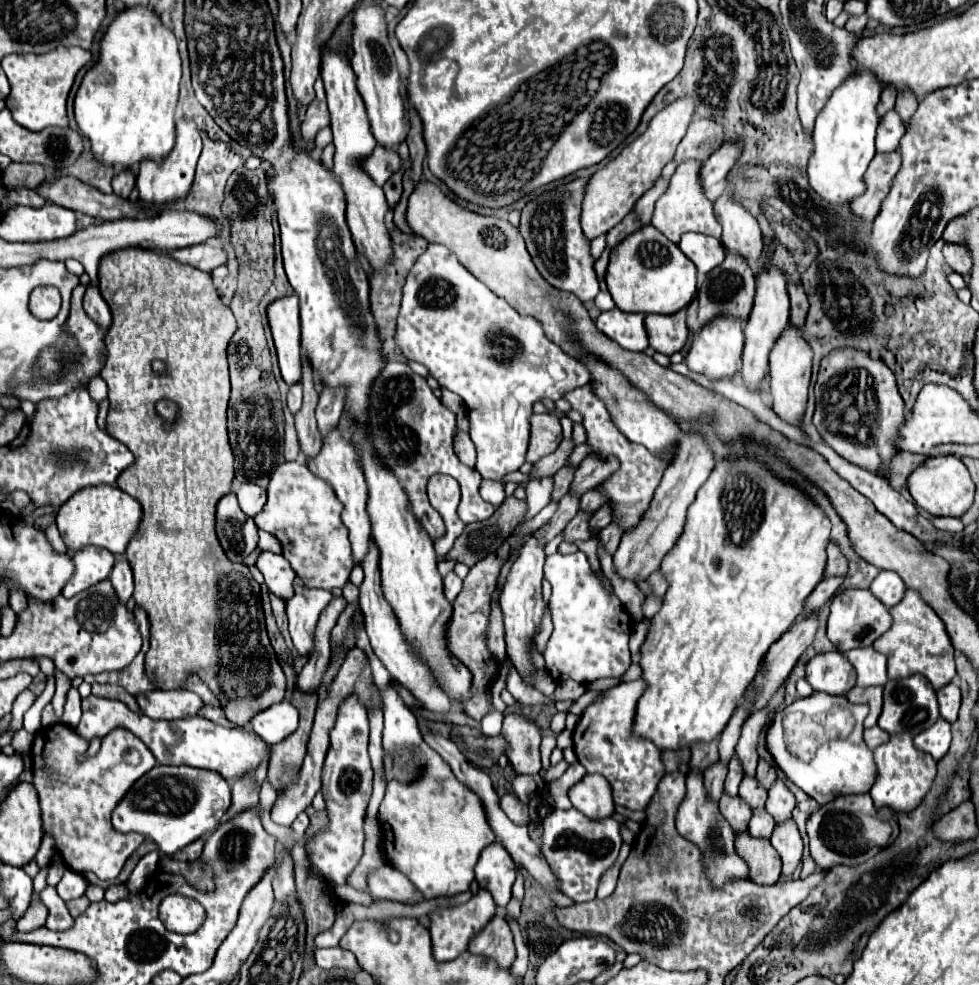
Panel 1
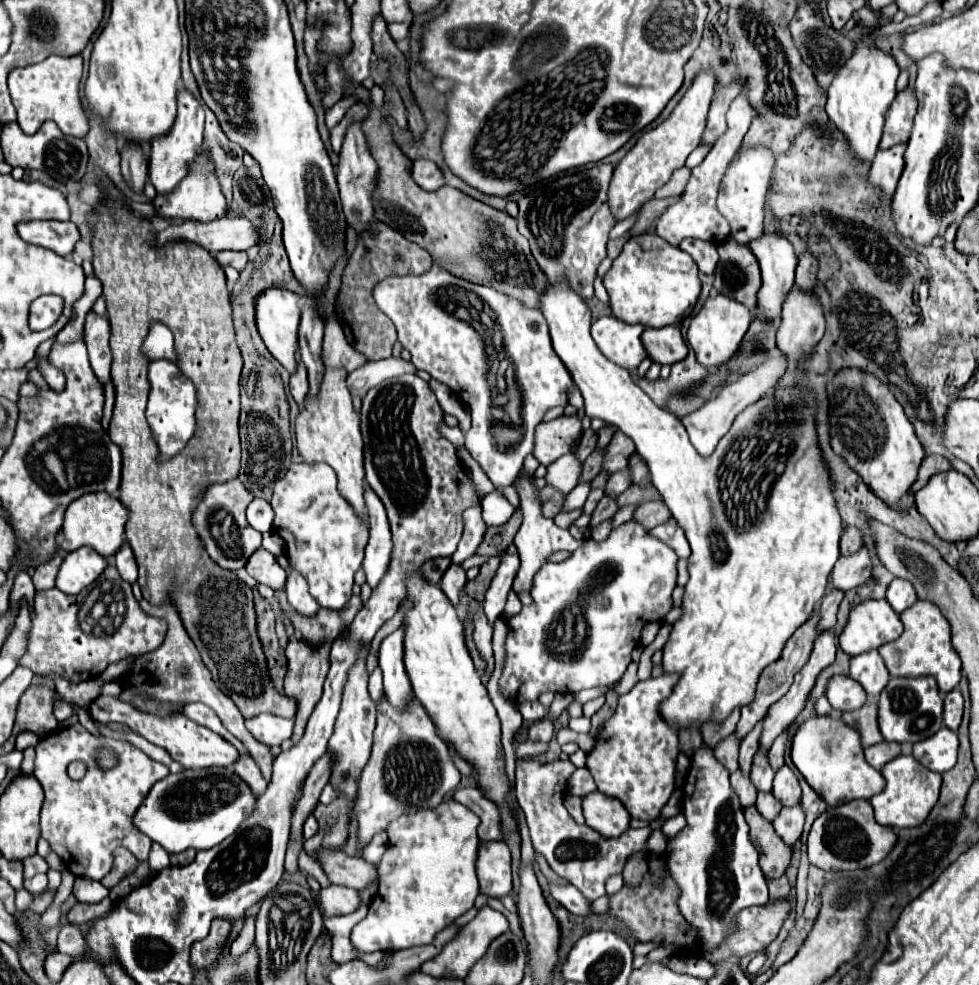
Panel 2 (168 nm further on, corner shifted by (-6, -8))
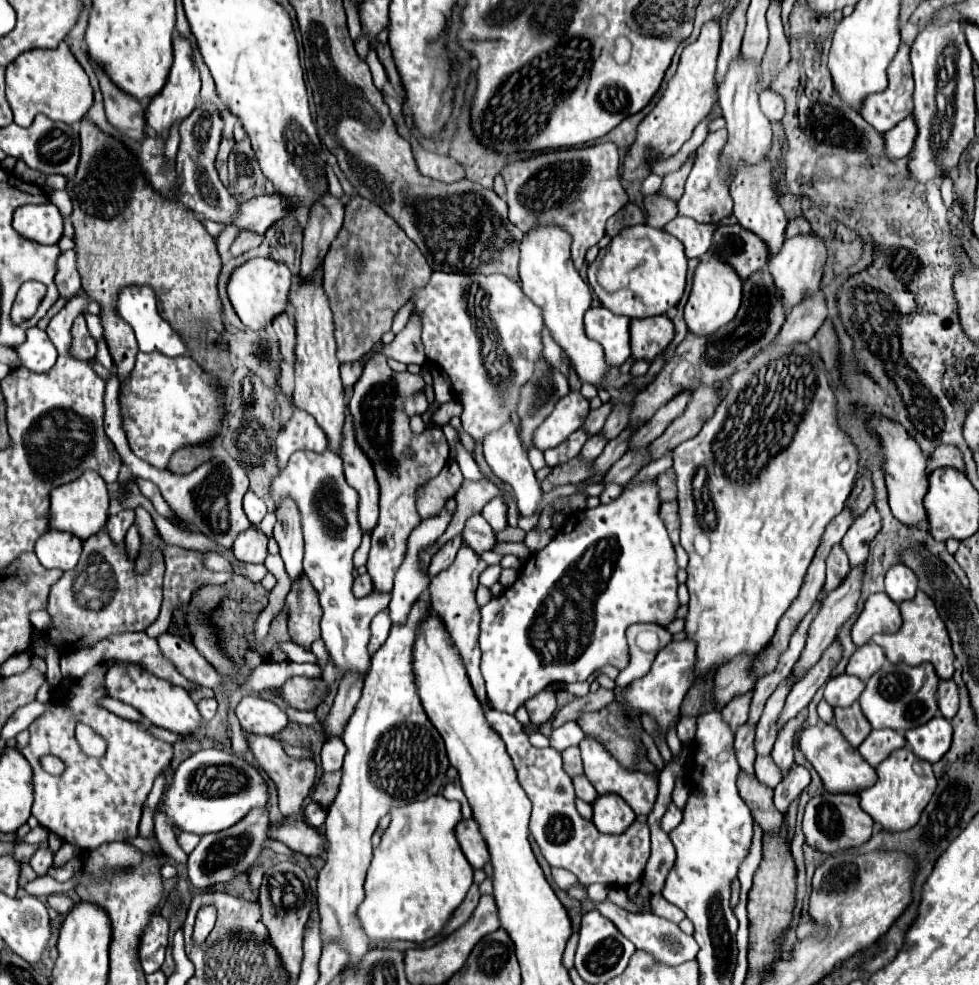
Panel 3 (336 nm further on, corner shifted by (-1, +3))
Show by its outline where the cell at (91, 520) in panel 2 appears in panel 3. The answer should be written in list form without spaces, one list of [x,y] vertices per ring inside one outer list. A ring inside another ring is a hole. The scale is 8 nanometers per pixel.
[[[83,473],[77,481],[69,485],[61,485],[51,493],[51,511],[49,511],[49,525],[55,531],[73,533],[79,539],[87,539],[97,535],[109,521],[109,491],[105,481],[99,473]]]

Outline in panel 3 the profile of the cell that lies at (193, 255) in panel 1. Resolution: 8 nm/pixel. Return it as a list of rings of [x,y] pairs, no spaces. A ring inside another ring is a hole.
[[[239,233],[229,251],[231,251],[233,257],[239,257],[241,253],[245,253],[245,251],[257,247],[261,241],[263,241],[261,235],[255,235],[255,233]]]

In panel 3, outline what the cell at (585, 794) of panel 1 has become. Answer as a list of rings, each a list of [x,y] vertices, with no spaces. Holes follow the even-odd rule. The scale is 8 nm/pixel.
[[[613,793],[599,795],[593,803],[593,823],[601,833],[623,833],[633,821],[633,809]]]

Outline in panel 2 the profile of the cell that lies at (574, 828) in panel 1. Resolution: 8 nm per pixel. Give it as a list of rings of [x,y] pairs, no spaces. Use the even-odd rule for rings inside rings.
[[[516,758],[516,798],[526,814],[534,850],[546,858],[558,876],[574,884],[588,900],[596,900],[604,896],[606,880],[620,874],[634,852],[646,850],[646,840],[650,838],[652,828],[628,828],[618,838],[604,838],[586,824],[578,826],[564,808],[566,784],[574,774],[574,768],[576,766],[570,760],[538,762],[532,758]]]

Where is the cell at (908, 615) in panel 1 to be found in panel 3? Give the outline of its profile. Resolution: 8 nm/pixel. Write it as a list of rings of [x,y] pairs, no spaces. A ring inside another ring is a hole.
[[[917,591],[913,599],[905,601],[899,605],[901,607],[901,617],[903,625],[895,633],[885,633],[885,635],[873,635],[873,641],[883,647],[887,661],[891,663],[907,663],[907,665],[921,665],[921,663],[931,663],[939,675],[939,679],[951,679],[953,675],[953,649],[951,649],[951,639],[947,633],[945,623],[941,621],[933,601],[923,593]]]

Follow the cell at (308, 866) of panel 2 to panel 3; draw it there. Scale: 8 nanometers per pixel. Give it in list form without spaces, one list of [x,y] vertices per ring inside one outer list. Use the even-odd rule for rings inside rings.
[[[229,711],[228,713],[229,724],[231,725],[232,730],[232,749],[233,750],[248,750],[247,741],[243,735],[242,728],[240,723],[234,713],[234,711]]]

